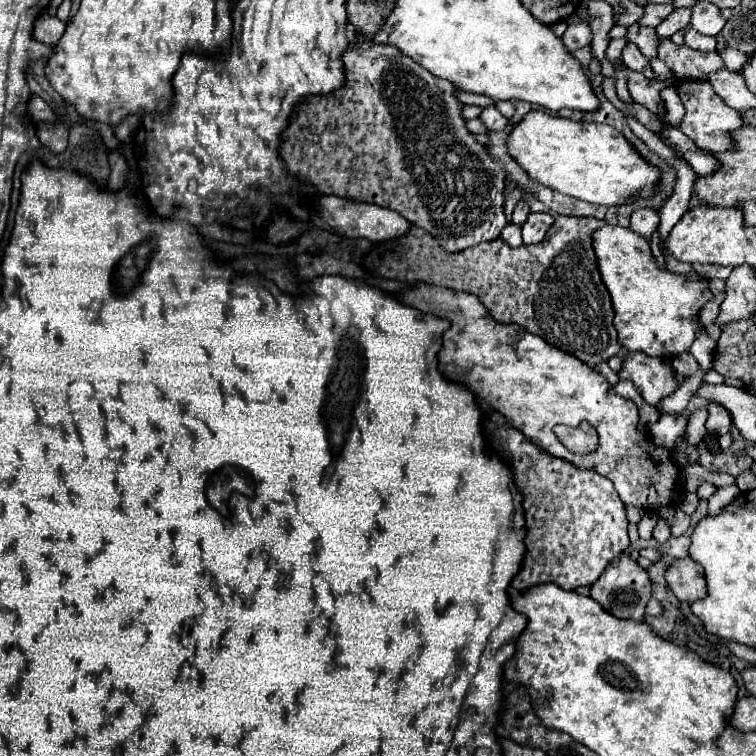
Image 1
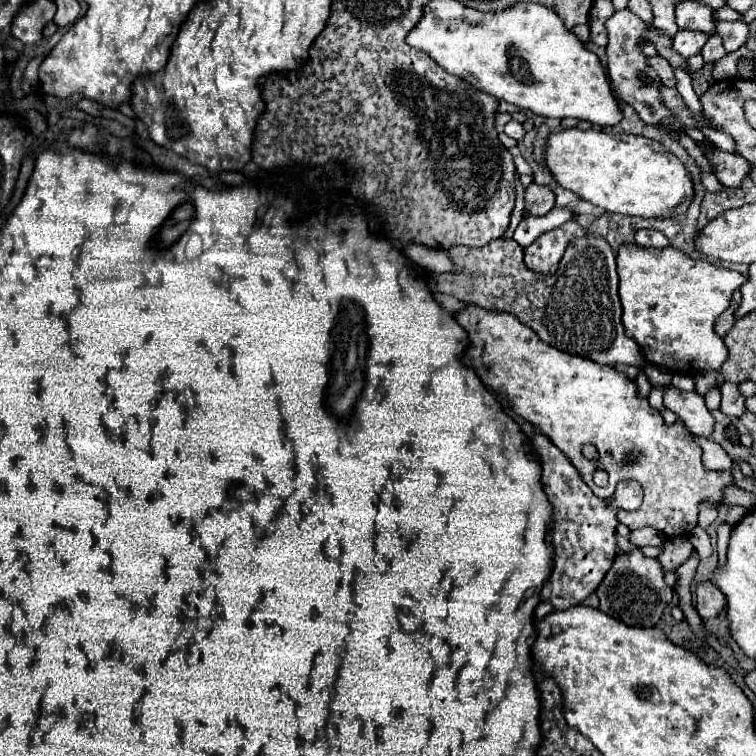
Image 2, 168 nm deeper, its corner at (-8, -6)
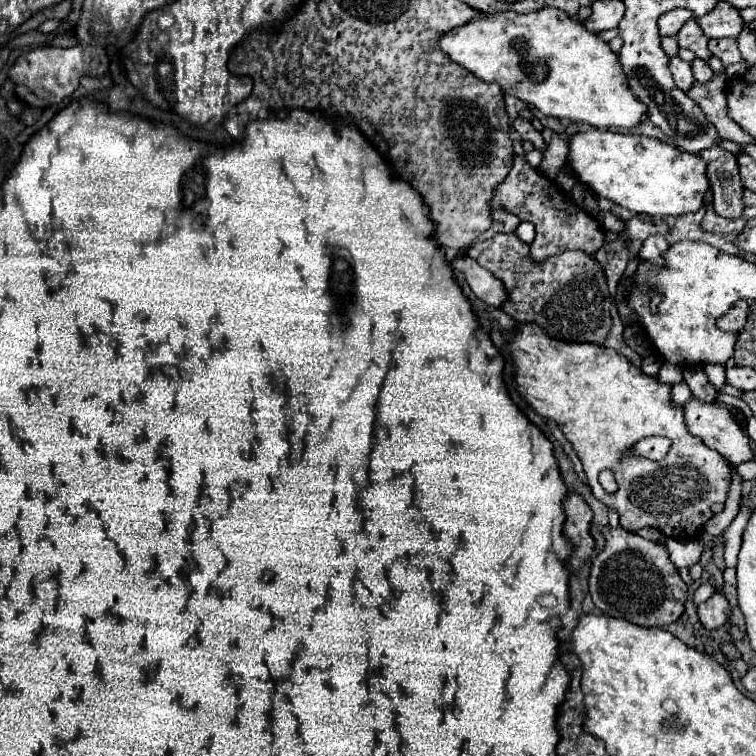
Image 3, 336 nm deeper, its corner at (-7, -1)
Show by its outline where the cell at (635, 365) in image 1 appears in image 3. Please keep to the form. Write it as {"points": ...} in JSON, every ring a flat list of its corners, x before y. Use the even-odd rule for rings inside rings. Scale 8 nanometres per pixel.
{"points":[[691,397,683,405,683,413,685,413,685,425,687,425,689,433,699,437,709,449,719,451,731,465,739,465,743,461,751,461,753,449,749,447,749,437,741,431,741,427,733,421,731,413,723,405,705,403,705,401,697,399,697,397]]}

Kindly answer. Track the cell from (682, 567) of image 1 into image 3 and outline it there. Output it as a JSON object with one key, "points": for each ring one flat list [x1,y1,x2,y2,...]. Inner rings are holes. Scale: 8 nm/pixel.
{"points":[[715,591,713,597,709,597,705,603,701,603,697,609,699,609,701,623,707,629,721,627,729,619,729,615,731,615,731,607,729,607,727,599,719,591]]}

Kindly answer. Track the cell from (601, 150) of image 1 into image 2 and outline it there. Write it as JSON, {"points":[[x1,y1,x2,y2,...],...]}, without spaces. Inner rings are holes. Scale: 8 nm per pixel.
{"points":[[578,128,554,132,548,138,546,166,564,188,606,212,640,218,666,218,672,216,670,212,686,198,694,196,692,176,684,164,660,142,646,136]]}

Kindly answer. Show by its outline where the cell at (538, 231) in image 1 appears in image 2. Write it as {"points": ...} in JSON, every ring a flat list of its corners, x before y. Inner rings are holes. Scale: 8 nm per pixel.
{"points":[[566,222,554,230,540,234,528,248,524,248,524,262,530,270,540,274,554,274,570,238,586,236,588,230,578,222]]}

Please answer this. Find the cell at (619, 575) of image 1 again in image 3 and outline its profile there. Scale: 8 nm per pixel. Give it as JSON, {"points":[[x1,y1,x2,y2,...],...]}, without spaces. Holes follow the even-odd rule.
{"points":[[607,529,605,539,607,545,593,559,589,573,589,591,595,607,641,627,665,627,677,621,687,601,687,585,671,563,667,547,625,529]]}

